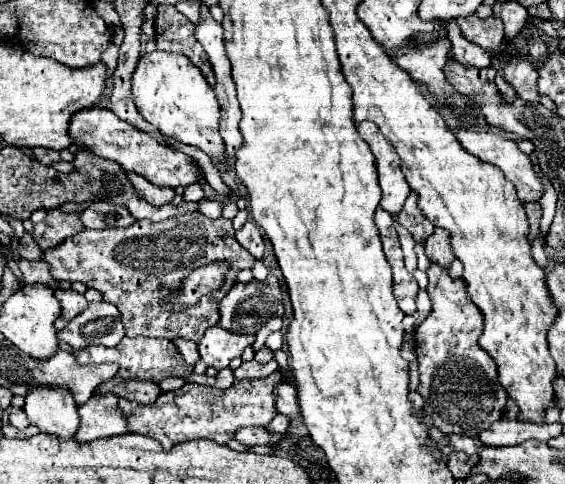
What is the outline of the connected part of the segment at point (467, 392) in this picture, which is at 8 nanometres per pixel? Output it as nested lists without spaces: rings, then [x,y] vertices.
[[[432,264],[428,270],[428,296],[432,300],[432,314],[416,328],[416,354],[418,354],[418,368],[420,368],[420,386],[418,394],[424,398],[424,410],[434,422],[434,426],[442,434],[468,434],[478,438],[478,434],[490,428],[496,422],[506,406],[508,394],[498,382],[496,362],[488,358],[486,350],[480,350],[478,338],[482,334],[484,316],[480,314],[478,306],[468,298],[464,280],[452,280],[444,268]]]

